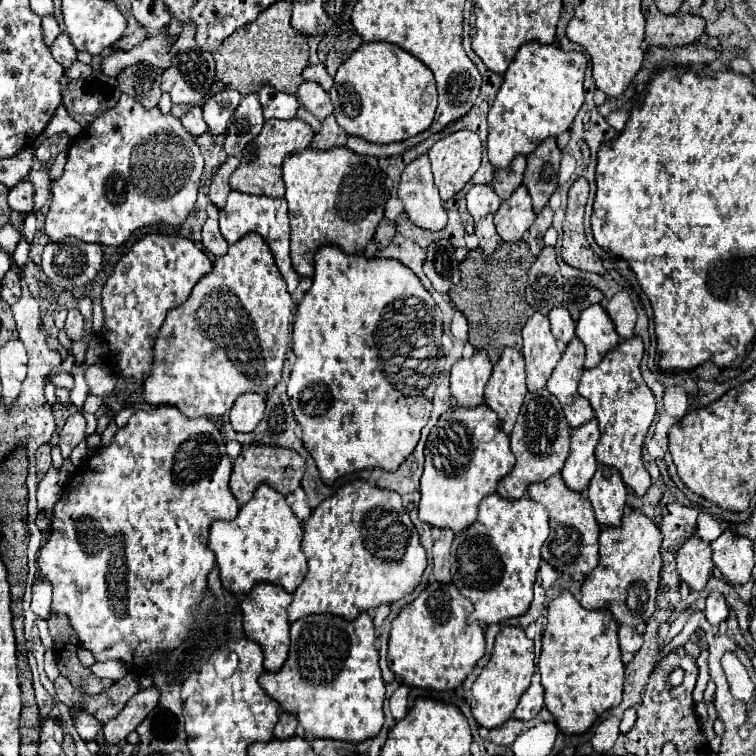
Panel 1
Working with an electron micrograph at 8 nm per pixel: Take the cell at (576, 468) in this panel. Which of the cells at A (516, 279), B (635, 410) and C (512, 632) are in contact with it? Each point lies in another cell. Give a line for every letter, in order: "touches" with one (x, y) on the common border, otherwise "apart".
A: apart
B: touches (598, 441)
C: apart

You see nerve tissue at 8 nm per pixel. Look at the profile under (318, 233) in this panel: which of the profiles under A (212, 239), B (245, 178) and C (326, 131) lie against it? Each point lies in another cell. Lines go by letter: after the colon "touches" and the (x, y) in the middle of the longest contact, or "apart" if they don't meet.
A: apart
B: touches (282, 165)
C: touches (326, 149)

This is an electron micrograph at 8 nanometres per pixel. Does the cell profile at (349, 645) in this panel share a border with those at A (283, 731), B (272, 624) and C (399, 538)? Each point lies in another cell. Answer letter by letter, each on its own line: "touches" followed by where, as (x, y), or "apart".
A: touches (291, 715)
B: touches (288, 652)
C: touches (333, 615)

